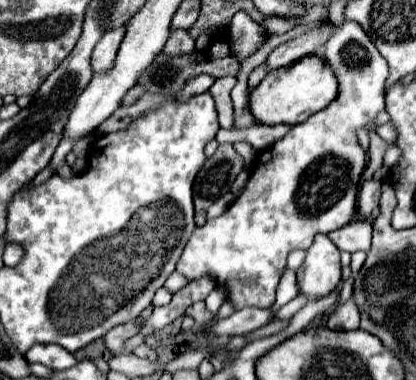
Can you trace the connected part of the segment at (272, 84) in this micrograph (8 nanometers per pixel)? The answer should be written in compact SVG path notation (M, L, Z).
M311 54L303 60L297 60L291 64L291 68L277 68L275 72L269 72L261 84L251 92L251 112L257 122L273 126L273 124L301 124L305 122L311 114L327 108L335 96L337 96L337 78L335 72L331 72L331 66Z

